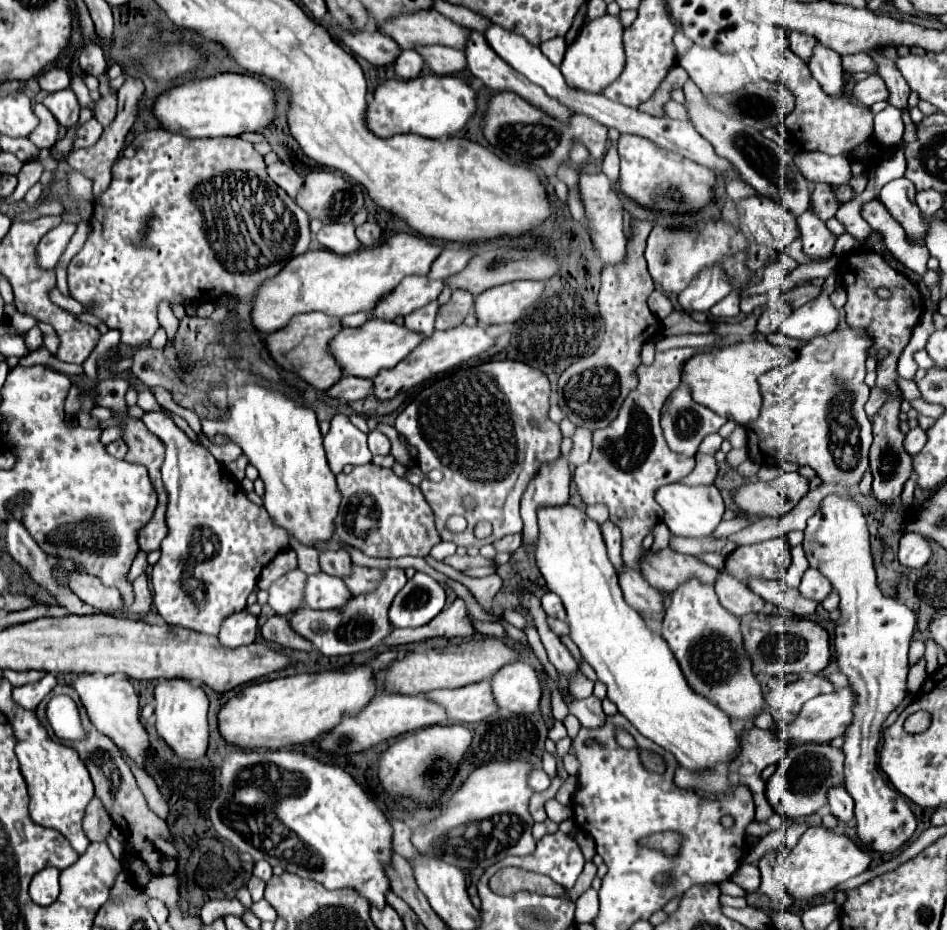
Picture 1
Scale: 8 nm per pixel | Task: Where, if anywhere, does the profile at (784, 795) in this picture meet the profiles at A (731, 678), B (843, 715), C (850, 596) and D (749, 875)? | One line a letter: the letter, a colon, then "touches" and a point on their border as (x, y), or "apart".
A: apart
B: touches (808, 742)
C: touches (843, 765)
D: apart

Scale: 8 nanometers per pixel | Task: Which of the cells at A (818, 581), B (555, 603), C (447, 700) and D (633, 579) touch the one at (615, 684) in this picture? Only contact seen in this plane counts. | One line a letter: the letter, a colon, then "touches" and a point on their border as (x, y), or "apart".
A: apart
B: touches (562, 603)
C: apart
D: touches (630, 605)

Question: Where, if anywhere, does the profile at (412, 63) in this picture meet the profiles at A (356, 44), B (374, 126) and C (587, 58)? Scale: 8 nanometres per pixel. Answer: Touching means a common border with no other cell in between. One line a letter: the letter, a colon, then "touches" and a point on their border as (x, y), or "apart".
A: touches (397, 58)
B: touches (409, 78)
C: apart

